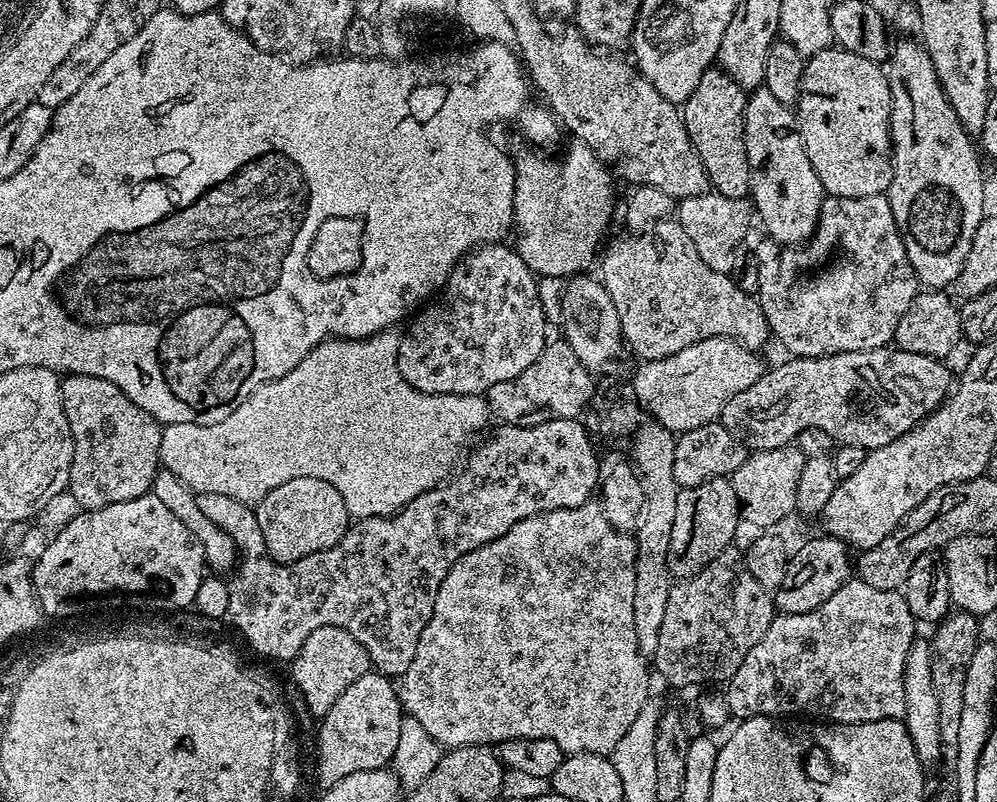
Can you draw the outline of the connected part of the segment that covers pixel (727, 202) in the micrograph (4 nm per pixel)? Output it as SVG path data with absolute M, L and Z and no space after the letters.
M709 190L700 196L679 201L674 216L682 230L686 230L690 242L694 242L702 262L706 262L710 270L731 273L734 254L745 243L748 223L754 220L753 205L745 198L726 198L718 191Z

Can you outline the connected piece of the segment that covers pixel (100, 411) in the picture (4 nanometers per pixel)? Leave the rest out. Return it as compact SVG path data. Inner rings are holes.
M68 374L60 381L60 393L74 438L67 495L72 495L84 510L149 495L156 473L162 468L162 425L106 378Z

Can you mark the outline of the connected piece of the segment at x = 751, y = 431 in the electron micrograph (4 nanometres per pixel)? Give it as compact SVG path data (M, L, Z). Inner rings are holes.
M895 346L875 348L874 350L858 350L846 354L830 354L822 358L788 358L785 361L785 364L780 364L777 368L769 367L764 375L758 378L758 382L754 382L754 386L746 386L746 390L742 390L742 394L734 394L734 398L730 398L730 402L726 402L726 406L720 412L719 423L724 424L726 430L730 430L730 434L734 434L743 444L747 444L749 449L771 450L771 448L778 446L786 446L793 443L800 437L802 430L806 430L810 426L818 426L822 430L826 430L826 434L830 434L830 438L837 445L862 446L869 450L881 448L898 438L902 438L902 434L906 434L925 420L931 412L935 412L944 403L944 399L954 387L954 372L952 376L951 370L944 365L947 363L943 359L935 356L923 356L922 354L910 354Z

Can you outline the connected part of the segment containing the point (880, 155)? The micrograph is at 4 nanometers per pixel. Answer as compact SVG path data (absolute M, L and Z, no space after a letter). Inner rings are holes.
M833 46L826 50L818 50L818 54L807 57L804 61L804 73L801 78L803 91L794 105L796 113L796 125L800 127L802 142L806 146L806 154L810 154L810 164L818 174L825 193L838 198L866 198L867 196L882 196L887 193L892 181L892 170L894 167L894 157L892 154L892 91L888 85L887 71L877 61L870 58L858 58L858 54L845 52L839 46Z

